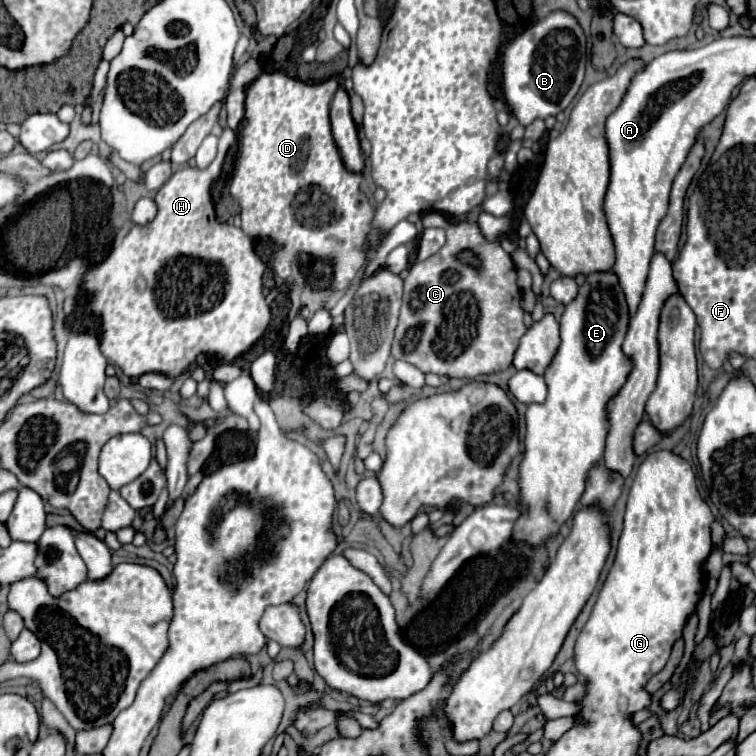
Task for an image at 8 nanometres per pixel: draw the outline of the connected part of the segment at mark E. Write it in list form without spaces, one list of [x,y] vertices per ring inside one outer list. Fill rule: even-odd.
[[[612,268],[586,274],[586,280],[578,288],[578,296],[566,304],[560,318],[560,346],[544,372],[548,382],[548,396],[542,404],[530,404],[526,410],[526,452],[524,460],[520,462],[518,482],[518,504],[522,506],[522,516],[516,520],[514,538],[538,546],[546,542],[548,536],[558,532],[560,522],[572,518],[580,494],[584,492],[584,474],[604,456],[606,434],[610,428],[608,402],[620,392],[632,370],[632,358],[622,350],[628,320],[628,302]]]

